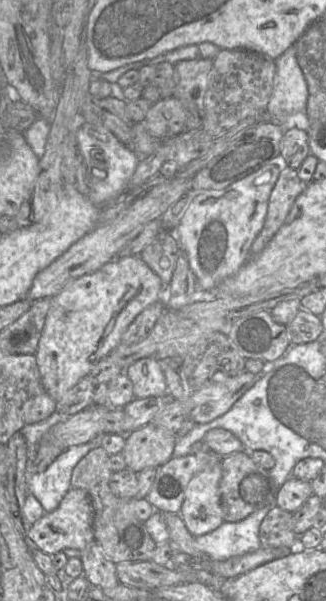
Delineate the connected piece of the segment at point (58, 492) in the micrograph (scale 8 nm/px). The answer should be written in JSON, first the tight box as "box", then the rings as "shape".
{"box":[27,436,101,513],"shape":[[[101,436],[64,450],[41,473],[34,474],[27,484],[28,492],[40,502],[45,513],[56,510],[71,489],[72,472],[77,463],[92,449],[101,445]]]}

